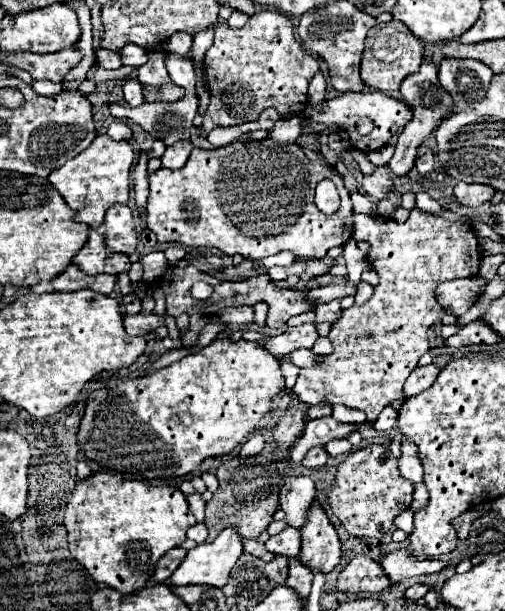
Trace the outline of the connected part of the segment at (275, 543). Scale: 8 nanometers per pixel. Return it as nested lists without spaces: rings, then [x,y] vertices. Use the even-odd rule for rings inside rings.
[[[286,527],[282,533],[278,533],[266,541],[266,549],[272,555],[298,557],[298,553],[300,553],[300,531],[294,527]]]

